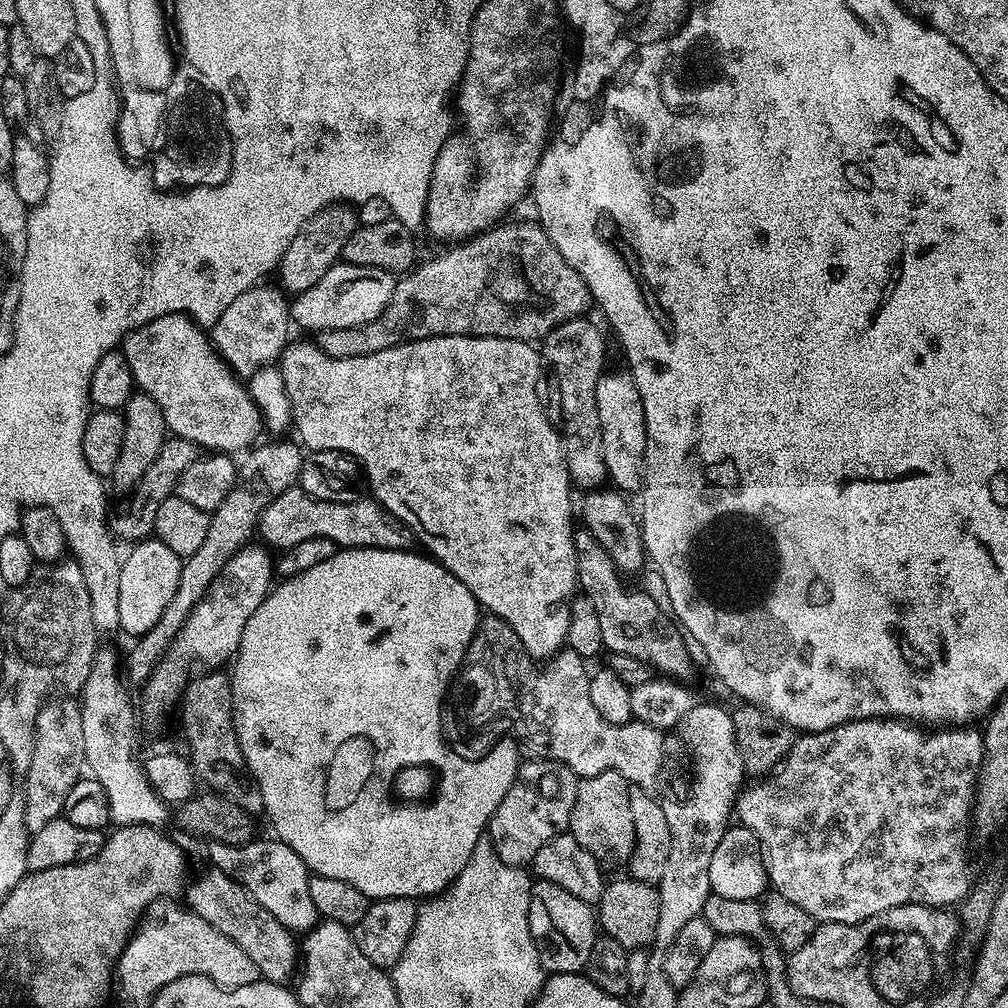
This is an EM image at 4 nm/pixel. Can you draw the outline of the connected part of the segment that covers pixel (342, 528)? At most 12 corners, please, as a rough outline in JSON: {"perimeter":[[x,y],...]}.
{"perimeter":[[299,486],[261,510],[283,550],[325,536],[341,549],[413,547],[376,500],[318,501]]}

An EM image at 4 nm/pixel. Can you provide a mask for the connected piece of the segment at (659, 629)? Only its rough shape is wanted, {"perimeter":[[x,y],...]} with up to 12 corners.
{"perimeter":[[577,527],[578,588],[605,649],[665,677],[690,675],[685,633],[648,592],[628,592]]}

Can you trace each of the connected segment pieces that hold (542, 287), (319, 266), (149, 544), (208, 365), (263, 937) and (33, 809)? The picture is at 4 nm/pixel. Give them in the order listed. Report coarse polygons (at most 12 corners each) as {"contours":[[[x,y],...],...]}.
{"contours":[[[539,223],[453,243],[330,358],[431,336],[540,342],[590,304]],[[345,203],[314,214],[278,265],[279,287],[310,290],[357,227]],[[161,540],[123,557],[119,631],[139,638],[162,618],[182,558]],[[191,316],[124,337],[173,437],[237,454],[262,421]],[[207,870],[187,907],[284,984],[298,940],[240,883]],[[54,700],[38,714],[22,782],[24,824],[63,813],[86,766],[80,706]]]}

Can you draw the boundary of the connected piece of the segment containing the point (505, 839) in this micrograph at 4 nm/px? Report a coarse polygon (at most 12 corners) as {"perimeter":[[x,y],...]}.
{"perimeter":[[525,759],[486,839],[502,862],[531,865],[567,829],[578,777]]}

